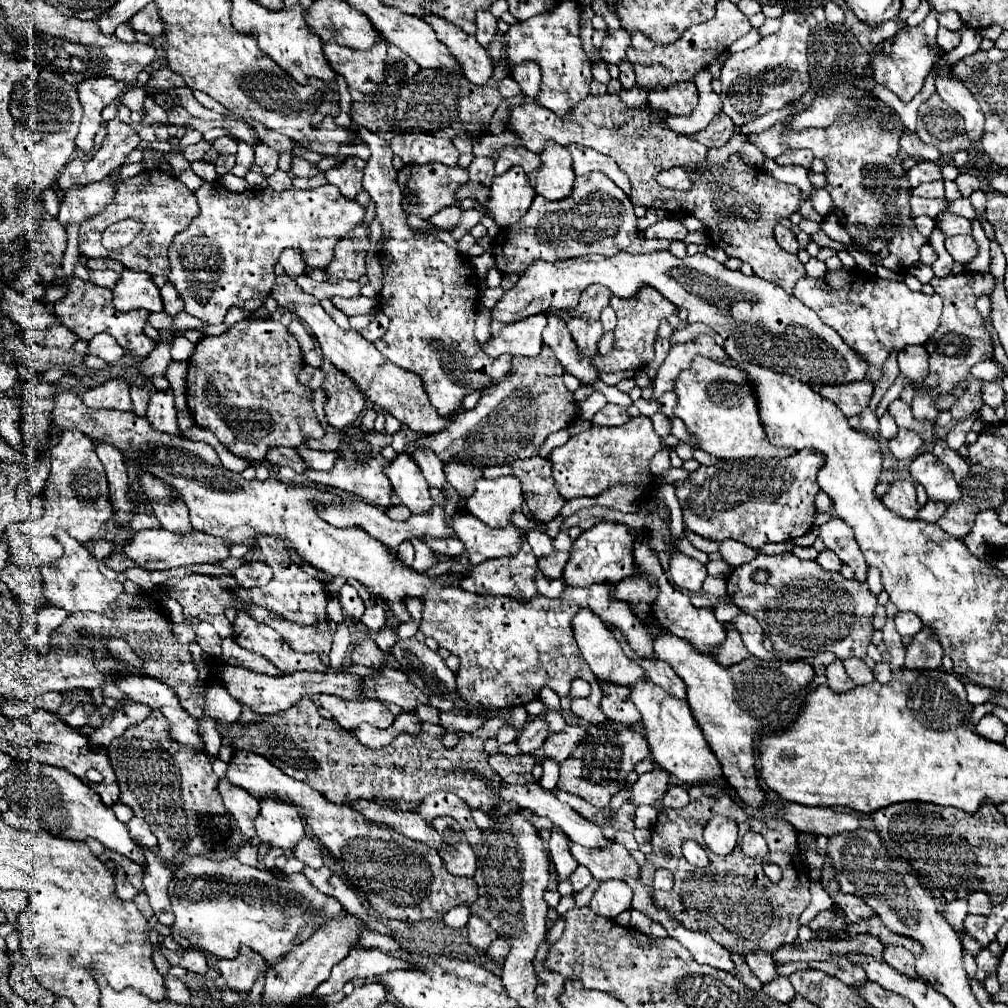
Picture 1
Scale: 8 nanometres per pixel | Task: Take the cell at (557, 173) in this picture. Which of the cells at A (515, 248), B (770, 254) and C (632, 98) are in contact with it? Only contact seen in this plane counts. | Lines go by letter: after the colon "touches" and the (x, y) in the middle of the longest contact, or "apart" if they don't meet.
A: touches (561, 198)
B: touches (552, 141)
C: apart

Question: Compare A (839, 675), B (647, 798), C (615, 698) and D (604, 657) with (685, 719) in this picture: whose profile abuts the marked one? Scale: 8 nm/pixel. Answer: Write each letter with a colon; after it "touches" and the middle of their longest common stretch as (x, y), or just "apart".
A: apart
B: touches (665, 770)
C: touches (635, 706)
D: touches (637, 681)

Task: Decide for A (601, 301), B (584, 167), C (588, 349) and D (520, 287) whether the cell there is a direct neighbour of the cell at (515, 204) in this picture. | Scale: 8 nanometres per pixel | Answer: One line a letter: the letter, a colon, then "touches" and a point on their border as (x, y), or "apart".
A: apart
B: apart
C: apart
D: apart

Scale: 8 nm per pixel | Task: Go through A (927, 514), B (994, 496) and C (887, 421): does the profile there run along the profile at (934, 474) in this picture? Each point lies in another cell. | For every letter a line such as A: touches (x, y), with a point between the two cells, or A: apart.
A: touches (938, 501)
B: touches (958, 499)
C: apart

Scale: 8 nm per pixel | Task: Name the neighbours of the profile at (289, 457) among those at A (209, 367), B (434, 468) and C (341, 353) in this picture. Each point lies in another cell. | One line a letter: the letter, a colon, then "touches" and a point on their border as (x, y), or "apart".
A: touches (277, 446)
B: apart
C: apart

